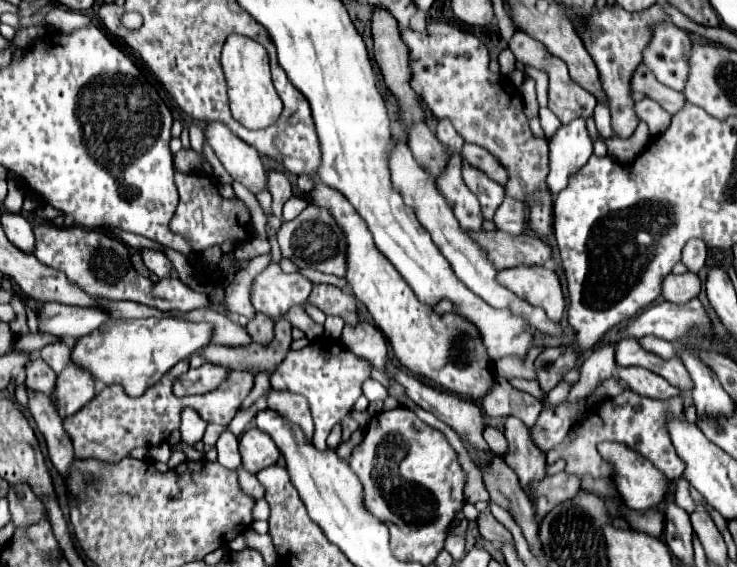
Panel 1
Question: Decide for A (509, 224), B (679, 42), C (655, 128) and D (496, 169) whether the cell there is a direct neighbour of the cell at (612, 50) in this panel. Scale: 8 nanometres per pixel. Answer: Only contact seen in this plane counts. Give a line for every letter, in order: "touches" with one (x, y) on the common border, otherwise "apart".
A: apart
B: touches (650, 36)
C: touches (636, 112)
D: apart

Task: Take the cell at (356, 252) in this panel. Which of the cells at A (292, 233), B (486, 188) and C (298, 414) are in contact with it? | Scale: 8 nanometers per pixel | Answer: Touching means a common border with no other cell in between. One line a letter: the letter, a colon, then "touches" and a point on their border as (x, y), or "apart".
A: touches (340, 229)
B: apart
C: apart

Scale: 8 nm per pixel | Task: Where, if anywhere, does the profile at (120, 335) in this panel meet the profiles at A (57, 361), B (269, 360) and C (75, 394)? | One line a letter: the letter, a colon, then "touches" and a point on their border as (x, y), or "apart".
A: touches (70, 353)
B: touches (204, 347)
C: touches (86, 371)

